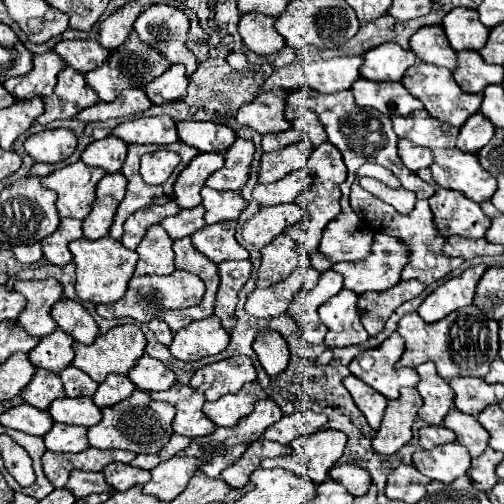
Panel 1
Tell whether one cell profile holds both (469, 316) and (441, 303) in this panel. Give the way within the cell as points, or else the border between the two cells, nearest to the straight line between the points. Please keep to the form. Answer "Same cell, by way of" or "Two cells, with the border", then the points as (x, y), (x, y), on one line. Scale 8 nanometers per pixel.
Two cells, with the border (417, 312), (427, 324), (433, 324), (433, 322), (442, 320), (451, 312), (455, 312), (455, 310), (465, 306), (470, 306), (473, 303)

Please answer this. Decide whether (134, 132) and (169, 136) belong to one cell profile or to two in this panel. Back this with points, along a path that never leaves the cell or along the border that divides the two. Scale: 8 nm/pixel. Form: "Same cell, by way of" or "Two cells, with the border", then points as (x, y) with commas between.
Same cell, by way of (150, 137)

